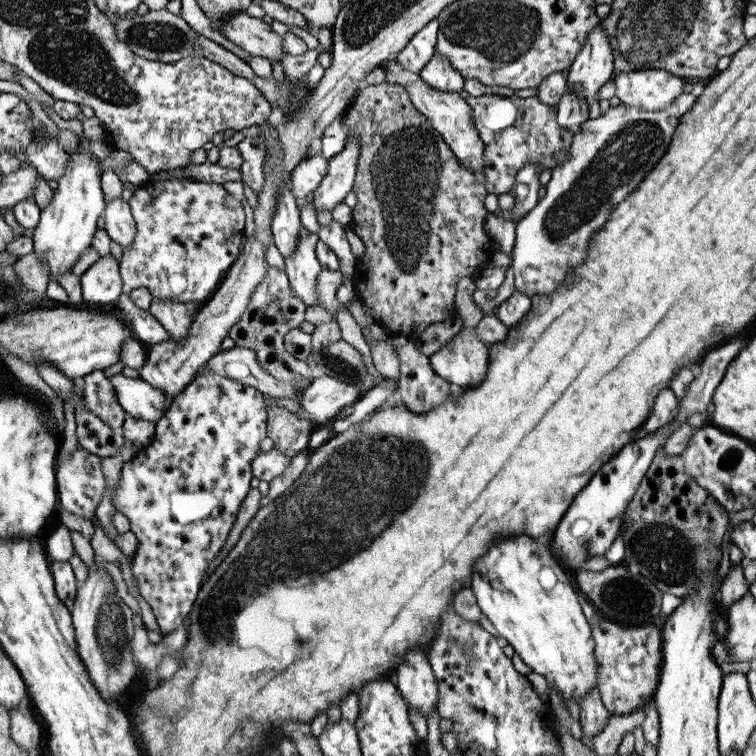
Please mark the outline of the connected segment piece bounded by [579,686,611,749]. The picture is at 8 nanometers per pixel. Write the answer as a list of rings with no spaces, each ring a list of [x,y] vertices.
[[[597,686],[594,689],[590,689],[582,697],[580,707],[579,722],[582,726],[582,738],[580,738],[580,741],[592,749],[594,744],[590,742],[589,737],[596,736],[603,730],[611,714],[604,707],[604,701],[602,701],[602,695],[600,695]]]

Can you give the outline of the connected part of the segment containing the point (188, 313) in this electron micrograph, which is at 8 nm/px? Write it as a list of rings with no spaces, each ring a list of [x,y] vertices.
[[[153,299],[148,311],[152,313],[166,327],[170,333],[170,340],[182,339],[188,334],[195,314],[202,303],[184,303],[172,299]]]

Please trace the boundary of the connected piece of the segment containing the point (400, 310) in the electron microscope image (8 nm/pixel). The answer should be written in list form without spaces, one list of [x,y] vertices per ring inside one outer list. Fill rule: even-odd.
[[[390,80],[384,81],[382,84],[363,84],[352,100],[353,102],[346,108],[342,120],[346,125],[348,136],[354,135],[360,139],[360,156],[358,156],[357,176],[354,180],[353,189],[356,192],[357,204],[352,208],[351,228],[364,241],[366,248],[365,254],[357,259],[357,268],[353,275],[356,294],[363,304],[370,309],[373,318],[380,324],[389,327],[396,335],[404,334],[416,340],[432,324],[444,321],[450,323],[455,317],[454,298],[456,298],[456,292],[458,292],[458,282],[466,276],[474,278],[492,261],[495,244],[484,229],[484,222],[486,222],[486,216],[488,216],[488,210],[484,207],[484,198],[488,196],[489,192],[483,179],[463,168],[460,161],[456,160],[454,152],[448,147],[448,143],[442,139],[442,135],[438,131],[432,128],[426,116],[414,107],[405,88],[400,84]],[[400,122],[402,122],[402,130],[406,130],[408,124],[410,124],[410,132],[404,132],[402,140],[400,140]]]

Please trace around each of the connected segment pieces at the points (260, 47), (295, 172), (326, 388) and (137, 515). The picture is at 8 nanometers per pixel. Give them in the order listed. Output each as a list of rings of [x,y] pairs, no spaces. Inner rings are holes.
[[[236,11],[230,18],[222,19],[219,32],[229,41],[248,51],[270,59],[270,64],[278,59],[282,62],[284,50],[282,38],[263,22],[261,18],[250,16],[246,11]]]
[[[322,155],[306,157],[291,171],[291,191],[294,196],[304,201],[308,194],[312,194],[324,176],[327,174],[328,161]]]
[[[317,374],[314,382],[305,388],[298,401],[306,414],[297,416],[314,424],[330,421],[346,406],[355,404],[361,397],[359,386],[346,384],[336,379]]]
[[[201,370],[194,378],[194,381],[181,393],[181,395],[174,398],[172,406],[168,412],[155,423],[155,437],[145,446],[145,448],[136,454],[130,461],[123,464],[120,474],[120,482],[116,488],[116,494],[112,496],[113,504],[116,506],[117,512],[122,513],[130,520],[130,529],[136,535],[138,544],[136,551],[132,555],[131,572],[140,587],[140,595],[150,604],[156,621],[164,636],[178,630],[189,612],[193,610],[193,604],[196,602],[196,596],[201,592],[200,584],[206,576],[208,566],[212,564],[212,560],[218,556],[218,552],[222,550],[228,532],[232,530],[240,506],[244,502],[244,498],[250,492],[250,480],[254,478],[253,475],[253,460],[256,458],[260,450],[260,442],[267,438],[269,428],[269,414],[265,406],[266,396],[260,390],[254,390],[252,386],[241,384],[240,381],[232,380],[229,377],[219,376],[212,370]]]

